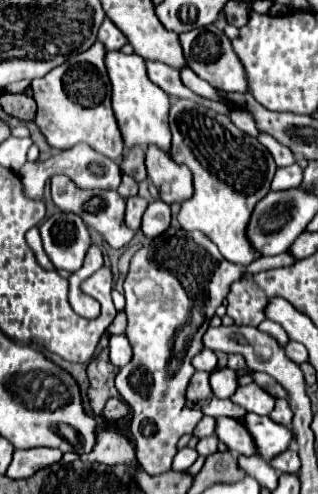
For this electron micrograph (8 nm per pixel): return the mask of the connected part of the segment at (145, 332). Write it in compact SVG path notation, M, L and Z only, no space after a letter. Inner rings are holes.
M169 228L161 236L145 240L143 246L135 252L135 256L131 258L129 274L123 284L125 286L125 300L127 300L125 336L131 342L133 358L127 366L123 366L119 370L119 374L115 378L115 388L119 390L121 398L127 402L127 406L133 412L131 432L137 440L137 462L141 464L141 468L147 470L147 474L169 472L171 464L173 464L173 456L177 454L177 440L183 434L191 434L193 428L197 426L197 422L203 418L203 414L199 410L185 406L185 388L195 372L191 366L191 358L193 358L193 354L199 354L203 350L201 336L207 330L209 320L215 316L217 306L221 306L221 302L225 300L229 286L235 280L239 280L243 274L257 274L257 272L269 270L269 268L291 266L293 262L295 262L295 258L289 252L285 252L285 254L277 254L277 256L269 256L269 258L257 258L249 266L233 264L219 254L215 244L209 242L207 236L203 236L201 232L187 232L181 228ZM193 308L197 308L197 328L181 328L187 322Z

